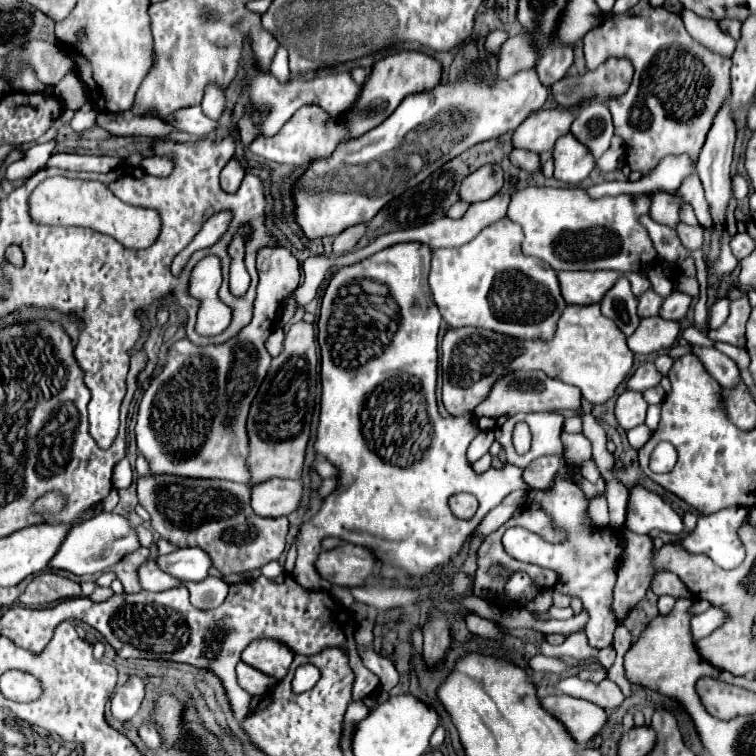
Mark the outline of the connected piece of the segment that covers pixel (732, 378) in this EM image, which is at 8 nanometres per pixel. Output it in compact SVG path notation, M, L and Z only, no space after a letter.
M694 346L694 354L696 352L702 358L706 370L710 370L710 374L716 378L716 382L720 386L730 390L730 388L736 388L740 384L740 380L742 380L740 370L730 356L722 354L716 348L700 348L700 346Z

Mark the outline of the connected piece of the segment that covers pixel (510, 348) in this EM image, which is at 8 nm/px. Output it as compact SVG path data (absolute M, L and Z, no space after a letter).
M570 304L566 306L562 318L558 320L558 330L554 340L550 342L524 342L514 340L510 336L496 334L492 330L482 328L454 328L448 330L442 340L442 402L444 408L452 416L470 416L474 412L474 406L478 406L486 394L490 392L490 382L496 382L500 376L514 372L514 370L546 370L546 374L560 378L562 382L580 388L582 398L586 398L592 404L604 404L616 394L616 388L630 376L634 366L634 352L626 344L626 336L618 330L616 322L606 318L600 312L598 304L578 306Z

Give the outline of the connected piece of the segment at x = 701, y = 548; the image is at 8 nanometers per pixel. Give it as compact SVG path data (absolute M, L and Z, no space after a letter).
M734 506L710 516L700 516L696 530L675 544L682 544L690 552L710 556L722 568L736 568L744 560L744 546L736 530L738 524L742 526L744 520L748 520L748 514L750 508Z

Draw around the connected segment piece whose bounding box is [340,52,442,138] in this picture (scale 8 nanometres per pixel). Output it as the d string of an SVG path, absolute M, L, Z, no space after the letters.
M396 52L392 56L386 56L382 60L378 60L372 68L372 74L368 78L368 82L362 88L362 94L356 102L356 108L352 112L348 112L340 122L344 126L348 126L350 134L348 136L360 136L372 128L376 128L378 124L382 124L396 108L398 104L410 96L410 94L418 94L418 92L428 92L432 88L436 88L442 80L442 64L422 52Z

